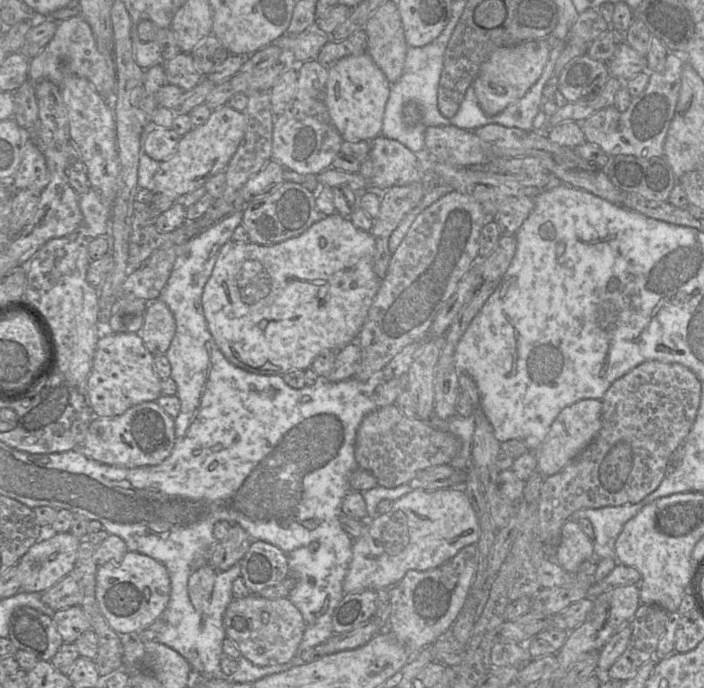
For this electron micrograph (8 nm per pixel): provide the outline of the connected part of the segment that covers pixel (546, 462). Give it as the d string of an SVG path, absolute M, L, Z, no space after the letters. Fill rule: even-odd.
M581 399L562 409L537 450L537 470L545 477L552 476L561 471L588 447L597 436L601 426L602 401L599 399Z

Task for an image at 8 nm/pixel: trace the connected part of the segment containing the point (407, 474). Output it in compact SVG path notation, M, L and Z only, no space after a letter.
M391 404L363 418L357 430L354 454L359 468L371 473L379 486L391 489L408 484L424 469L449 464L460 449L461 440L453 433L439 430L419 418L409 419Z

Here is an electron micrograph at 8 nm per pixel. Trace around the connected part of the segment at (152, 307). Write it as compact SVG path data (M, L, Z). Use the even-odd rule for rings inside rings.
M160 298L149 302L140 336L149 352L165 355L176 332L176 321L168 305Z

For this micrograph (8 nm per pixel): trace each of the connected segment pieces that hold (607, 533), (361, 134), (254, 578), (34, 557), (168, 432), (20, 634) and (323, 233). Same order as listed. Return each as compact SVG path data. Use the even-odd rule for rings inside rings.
M658 494L645 504L643 504L643 501L646 497L633 504L580 509L574 512L570 518L576 521L579 518L587 518L591 522L595 535L593 551L597 559L615 559L615 541L626 522L633 518L644 506L661 497L665 497L665 494Z
M369 53L346 56L328 69L326 107L344 141L371 141L381 134L391 83Z
M254 540L240 561L241 577L252 594L275 586L289 574L287 554L270 543Z
M70 532L57 533L50 539L35 542L17 563L21 571L21 591L43 592L73 570L81 540Z
M147 401L132 406L119 416L94 417L81 450L88 458L105 465L137 468L164 462L172 454L175 442L174 419L156 401Z
M29 606L16 608L9 621L8 638L17 649L49 661L64 643L53 619Z
M337 212L322 217L301 235L273 245L263 246L250 241L235 242L231 239L221 247L212 274L202 293L204 316L218 348L228 361L239 368L259 375L281 376L287 372L306 370L311 367L313 360L324 350L337 351L352 341L356 341L383 280L373 270L375 251L376 244L372 234L358 229L349 217L341 216Z

